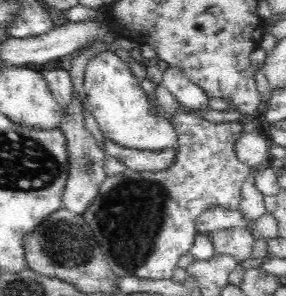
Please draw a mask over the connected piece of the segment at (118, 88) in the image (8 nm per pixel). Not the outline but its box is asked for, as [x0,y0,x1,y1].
[84,50,177,151]

